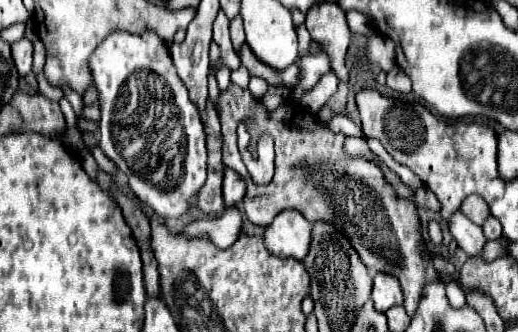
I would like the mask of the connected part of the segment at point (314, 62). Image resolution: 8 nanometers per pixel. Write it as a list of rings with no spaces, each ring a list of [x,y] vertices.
[[[326,52],[322,54],[316,54],[316,56],[304,56],[304,58],[298,58],[296,64],[300,66],[300,82],[292,88],[292,96],[294,98],[302,98],[302,94],[312,88],[322,74],[326,72],[332,72],[332,60]]]

